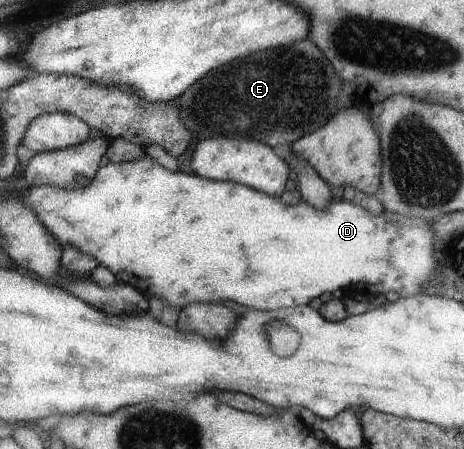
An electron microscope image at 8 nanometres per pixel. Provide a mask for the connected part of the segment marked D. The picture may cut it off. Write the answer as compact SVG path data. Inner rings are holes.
M145 155L141 156L139 160L131 160L131 162L105 162L101 165L101 170L97 170L92 180L81 188L61 188L53 185L27 186L26 189L21 189L17 198L29 206L31 210L36 211L49 234L52 234L62 247L73 246L73 248L81 250L83 254L94 256L98 264L113 270L112 273L116 275L116 282L129 284L141 292L145 292L147 296L159 296L161 300L167 300L167 304L171 304L171 306L185 306L189 302L215 302L215 300L235 302L237 300L239 306L247 306L247 308L255 308L255 310L277 310L277 308L293 308L293 306L307 304L311 298L315 298L323 292L331 293L333 290L341 290L345 295L351 292L357 292L357 294L369 292L373 296L395 292L401 298L407 298L407 296L421 294L423 284L429 284L429 282L441 284L439 264L433 258L433 232L431 232L429 222L419 220L419 218L391 214L387 210L373 216L362 206L341 200L337 192L335 195L336 197L325 206L325 210L317 210L317 208L309 206L309 203L303 199L297 202L295 206L287 206L273 195L263 194L259 190L253 190L253 188L236 182L205 180L197 174L165 170L153 158Z

